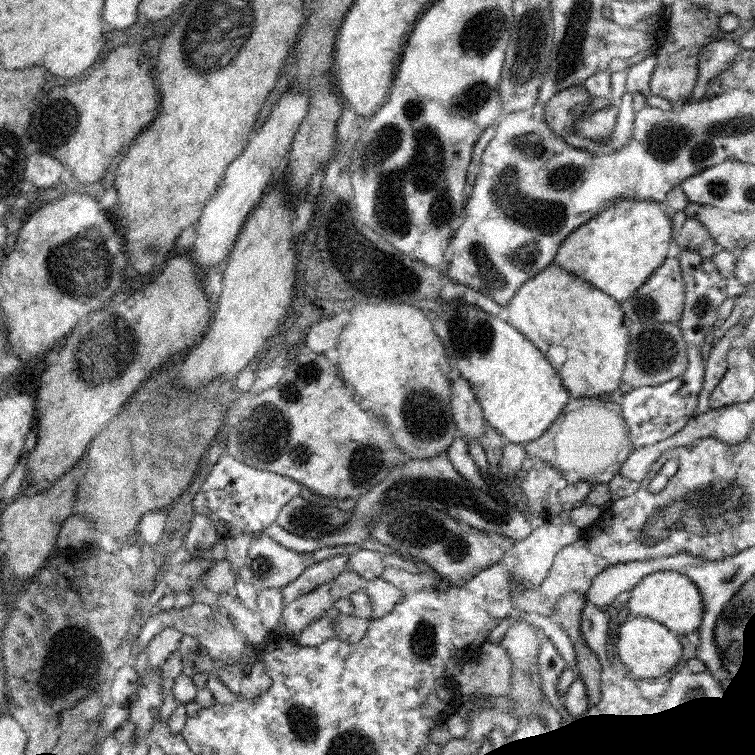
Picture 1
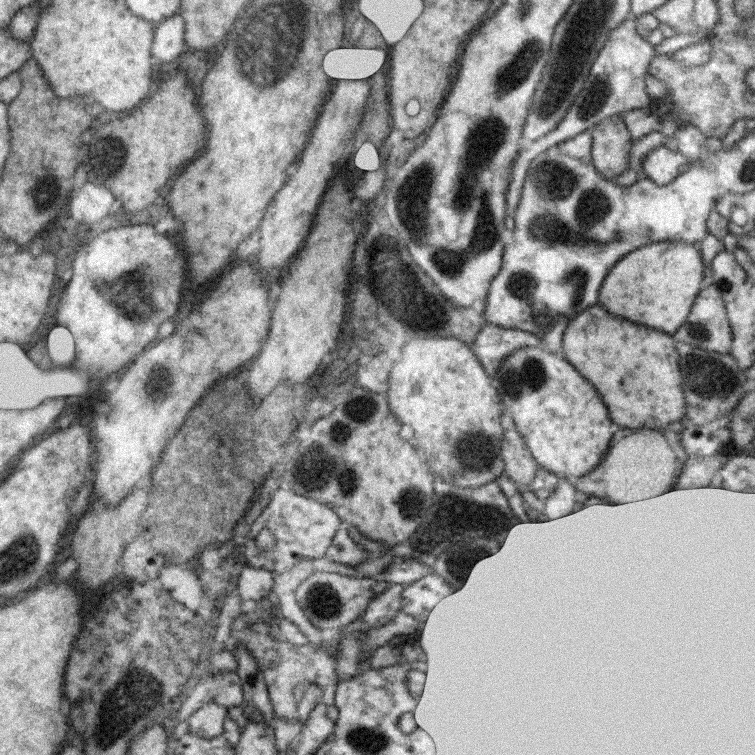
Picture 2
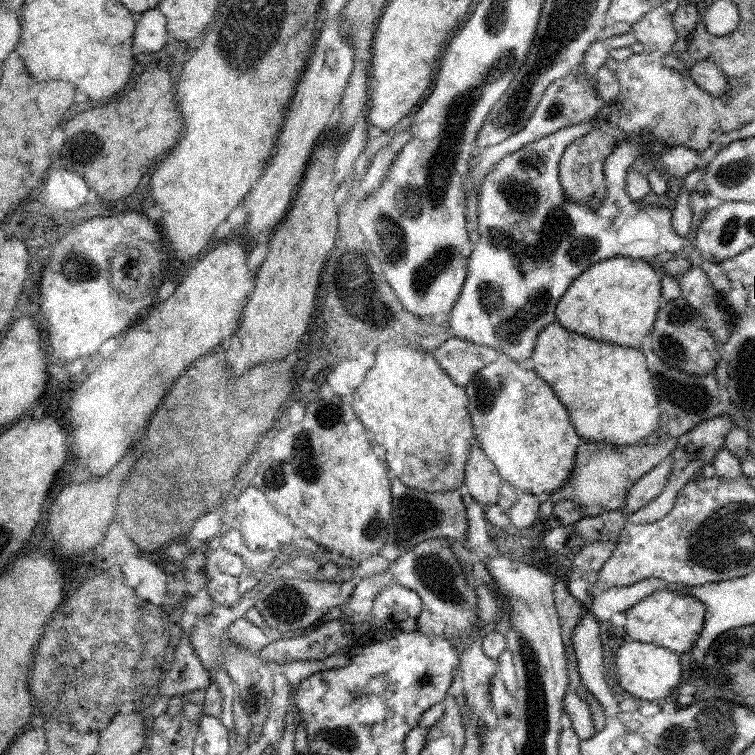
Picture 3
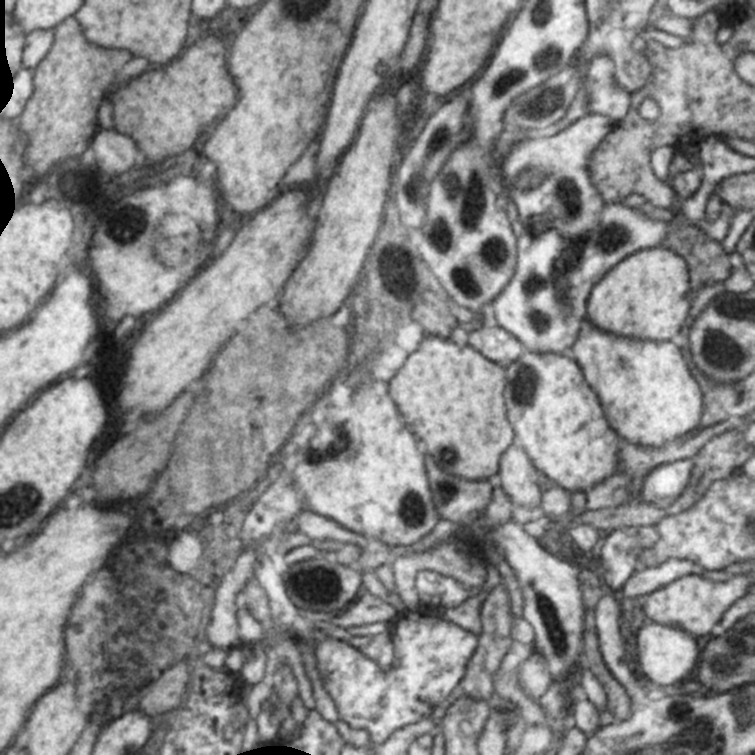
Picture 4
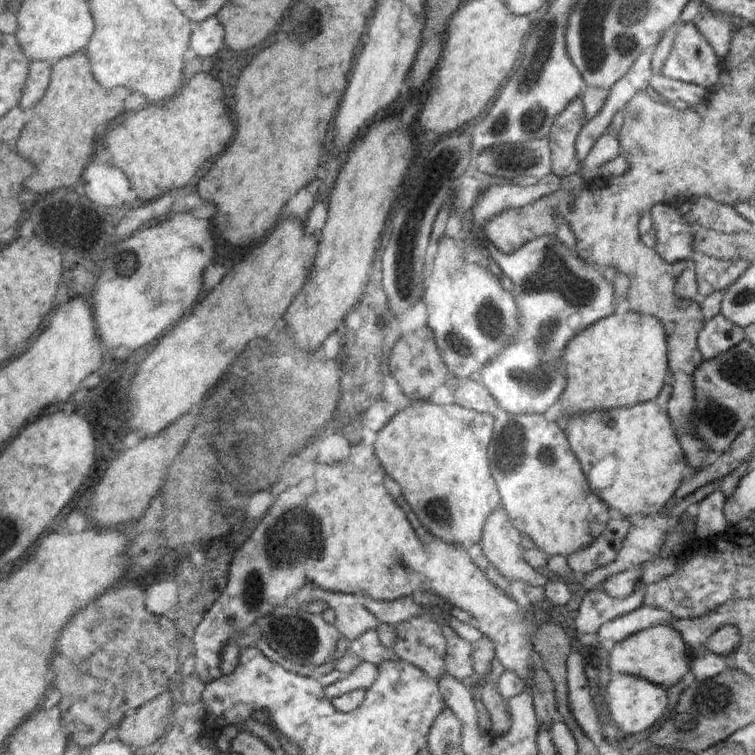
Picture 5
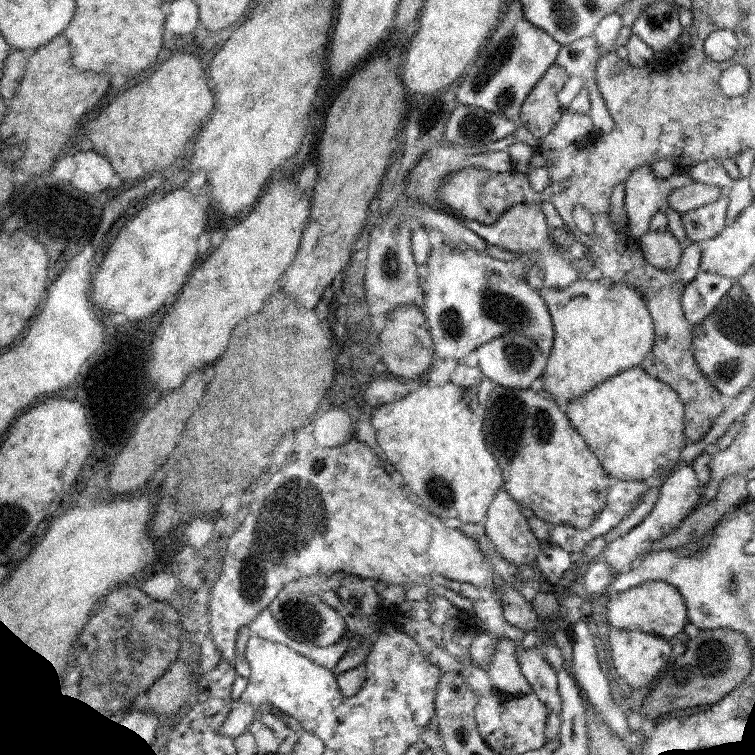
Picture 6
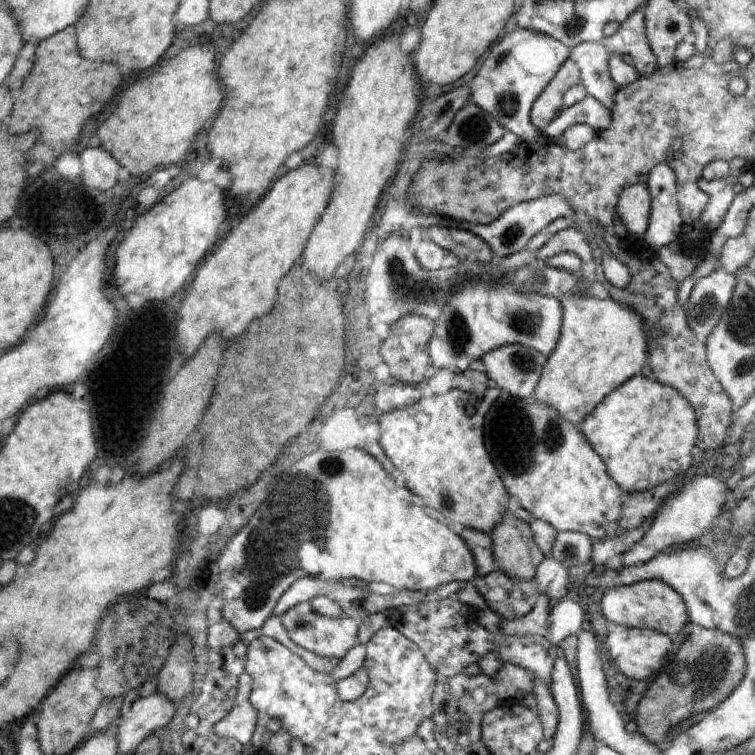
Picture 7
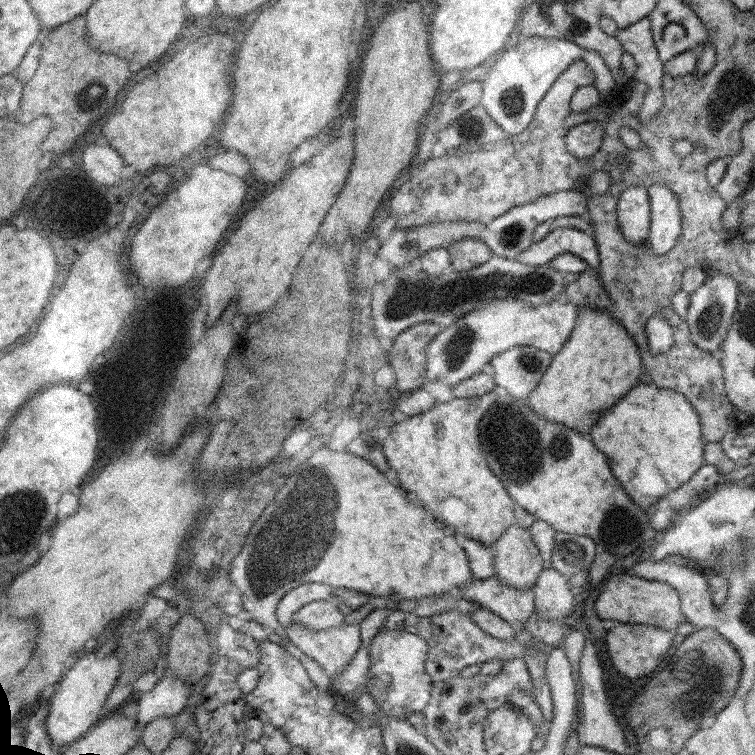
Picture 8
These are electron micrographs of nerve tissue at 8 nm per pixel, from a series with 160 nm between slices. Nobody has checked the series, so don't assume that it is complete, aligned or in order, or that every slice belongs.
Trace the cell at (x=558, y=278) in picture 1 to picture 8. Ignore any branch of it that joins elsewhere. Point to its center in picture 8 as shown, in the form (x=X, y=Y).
(x=655, y=436)

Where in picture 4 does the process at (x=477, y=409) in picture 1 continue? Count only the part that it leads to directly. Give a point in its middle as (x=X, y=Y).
(x=520, y=477)

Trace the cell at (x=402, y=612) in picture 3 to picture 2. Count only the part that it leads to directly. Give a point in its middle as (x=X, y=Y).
(x=428, y=598)

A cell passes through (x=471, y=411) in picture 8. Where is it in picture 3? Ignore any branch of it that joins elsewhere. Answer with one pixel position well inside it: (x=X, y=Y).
(x=416, y=413)

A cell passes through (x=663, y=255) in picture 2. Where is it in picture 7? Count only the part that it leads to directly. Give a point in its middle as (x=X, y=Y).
(x=603, y=344)

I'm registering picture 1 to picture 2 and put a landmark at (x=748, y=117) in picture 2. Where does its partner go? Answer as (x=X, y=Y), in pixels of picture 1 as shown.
(x=710, y=95)

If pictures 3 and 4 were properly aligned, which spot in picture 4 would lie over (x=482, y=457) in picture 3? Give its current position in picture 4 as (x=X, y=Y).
(x=513, y=439)

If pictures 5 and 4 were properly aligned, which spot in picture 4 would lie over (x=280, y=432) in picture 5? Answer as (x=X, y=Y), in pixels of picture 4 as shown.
(x=302, y=386)

